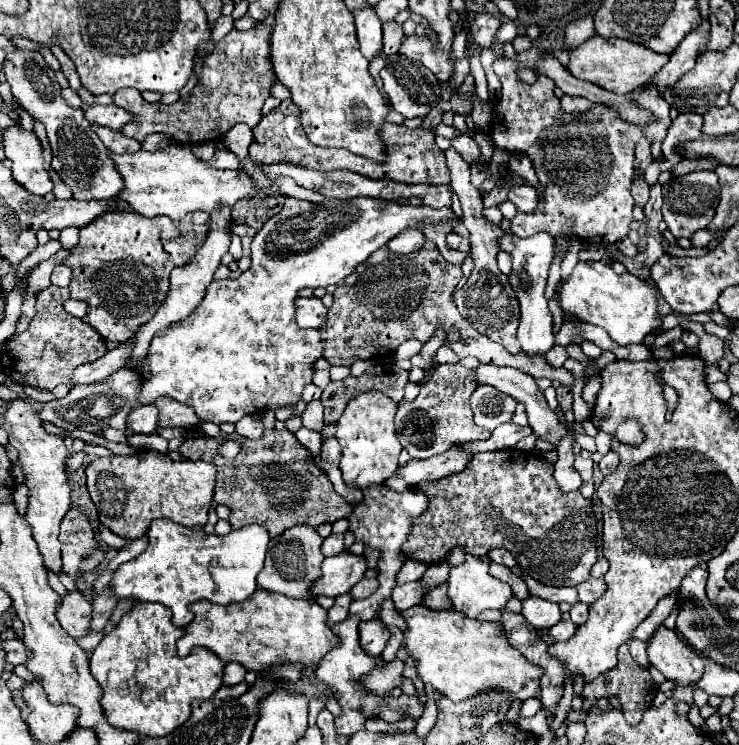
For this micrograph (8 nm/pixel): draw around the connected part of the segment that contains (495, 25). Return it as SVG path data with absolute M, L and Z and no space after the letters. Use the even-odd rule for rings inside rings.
M477 13L475 21L471 23L473 43L477 43L479 49L491 49L499 27L501 27L501 19L493 17L491 13Z

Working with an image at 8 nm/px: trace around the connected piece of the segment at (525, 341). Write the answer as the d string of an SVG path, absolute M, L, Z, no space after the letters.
M507 233L501 239L501 249L511 253L513 257L513 275L509 277L509 283L521 303L521 323L519 323L519 331L517 331L517 339L523 347L523 353L527 353L529 357L535 355L545 355L555 341L553 335L553 319L551 313L547 309L547 299L545 299L545 283L547 283L547 275L549 275L549 265L555 257L553 249L555 249L555 241L549 233L537 233L533 237L521 239L515 237L511 233Z

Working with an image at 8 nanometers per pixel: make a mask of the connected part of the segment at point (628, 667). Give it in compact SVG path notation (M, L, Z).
M621 645L619 647L619 663L617 667L601 673L595 681L589 681L585 683L583 687L583 697L589 699L589 701L595 701L599 697L619 697L621 699L621 705L623 705L623 713L625 713L625 719L629 725L637 725L641 719L643 719L643 711L651 705L655 693L657 693L657 685L651 681L651 675L647 669L643 669L641 665L635 663L635 659L631 657L629 653L629 645Z

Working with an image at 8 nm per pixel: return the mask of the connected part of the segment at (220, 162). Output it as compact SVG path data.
M215 149L215 155L207 161L207 165L215 169L239 169L239 159L227 149Z

